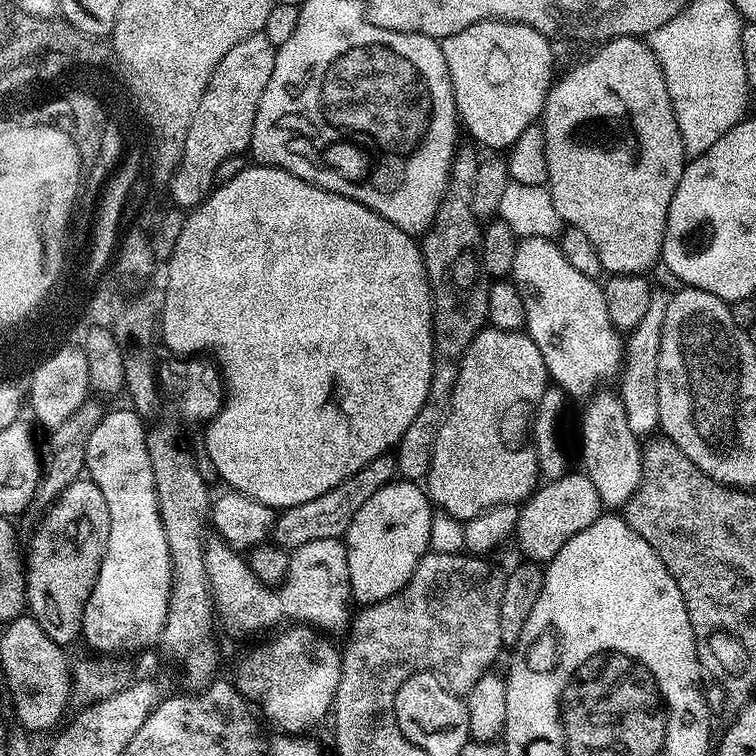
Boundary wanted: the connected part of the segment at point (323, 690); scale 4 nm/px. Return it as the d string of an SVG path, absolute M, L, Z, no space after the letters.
M272 640L261 648L256 648L236 668L234 683L241 696L253 705L260 704L260 708L274 720L281 731L298 734L327 717L332 710L332 699L336 696L338 682L340 681L341 653L336 652L324 640L316 640L312 648L292 648L288 640Z

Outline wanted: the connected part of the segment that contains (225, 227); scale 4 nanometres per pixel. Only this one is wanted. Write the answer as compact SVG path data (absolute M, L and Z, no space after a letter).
M246 166L237 176L230 178L227 185L216 184L209 192L208 197L187 213L187 220L185 225L182 226L182 232L170 258L170 276L167 283L163 285L163 292L164 309L161 310L160 308L158 312L158 332L162 340L164 336L165 346L172 351L169 353L196 354L192 352L209 352L216 359L217 366L220 367L218 376L222 381L223 403L220 405L218 415L207 425L208 433L204 436L203 451L210 454L210 462L214 462L217 477L221 481L224 479L228 483L225 485L228 485L231 491L246 494L250 498L270 506L273 510L293 508L302 502L310 502L310 498L318 498L322 494L326 494L326 490L338 486L346 477L353 476L355 472L362 470L362 466L366 466L366 462L370 462L374 458L385 455L389 450L395 449L402 438L402 434L406 434L410 422L414 422L414 418L418 418L418 410L422 410L422 406L426 402L426 394L430 390L430 378L432 377L432 291L428 285L428 275L426 274L424 259L420 253L419 243L408 232L398 230L398 226L394 226L394 222L390 222L376 212L370 211L366 205L345 196L340 196L337 192L328 192L324 188L319 188L316 184L308 184L302 178L298 178L286 170L271 166L261 168Z

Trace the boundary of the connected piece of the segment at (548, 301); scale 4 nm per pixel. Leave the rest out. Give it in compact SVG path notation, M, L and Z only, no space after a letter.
M541 236L523 237L516 246L511 275L522 298L522 306L526 306L528 336L534 342L534 346L542 350L549 377L563 388L569 397L587 397L588 390L597 387L596 380L617 375L622 364L622 336L613 328L610 314L606 314L604 289L593 277L574 270L574 266L570 266L570 262L564 260L560 245L555 239L547 240Z

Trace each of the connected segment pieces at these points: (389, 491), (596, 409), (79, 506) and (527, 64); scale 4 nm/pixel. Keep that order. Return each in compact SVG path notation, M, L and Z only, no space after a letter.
M397 478L373 494L362 510L348 523L342 540L346 545L346 562L350 574L352 600L367 606L390 598L414 574L418 562L429 552L430 522L433 505L423 487L411 480Z
M615 391L599 392L595 393L596 397L593 395L587 401L589 404L585 406L584 417L580 420L580 440L584 443L580 448L580 456L584 459L582 471L590 478L590 482L594 482L600 495L601 505L608 510L620 510L632 496L640 481L640 449L642 444L630 430L630 422L626 422L626 410L622 406L619 395Z
M87 478L66 486L47 508L48 513L41 518L32 541L26 544L27 607L54 642L69 646L81 635L82 614L106 554L106 538L112 536L110 510L106 510L102 490Z
M480 20L440 41L459 123L477 145L507 150L522 130L541 119L544 99L554 83L548 44L549 37L538 34L538 30L508 20Z

